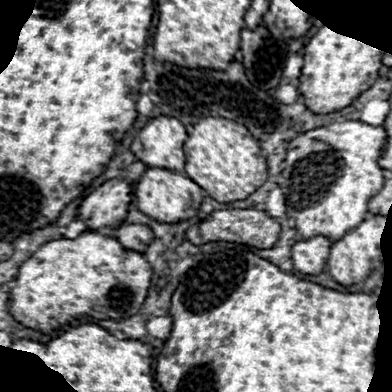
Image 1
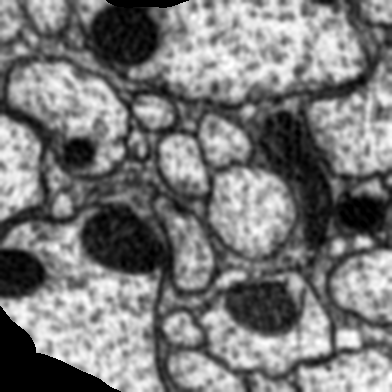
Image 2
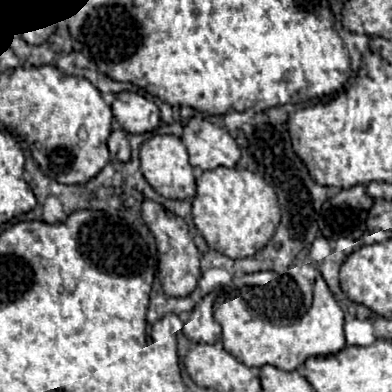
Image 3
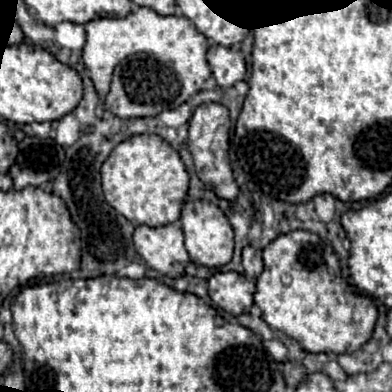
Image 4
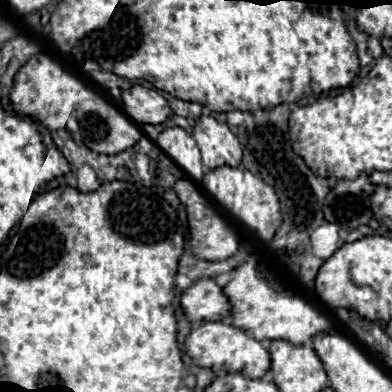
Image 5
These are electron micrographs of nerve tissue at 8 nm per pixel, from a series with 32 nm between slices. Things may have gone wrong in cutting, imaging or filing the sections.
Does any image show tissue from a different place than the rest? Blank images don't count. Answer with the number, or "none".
none

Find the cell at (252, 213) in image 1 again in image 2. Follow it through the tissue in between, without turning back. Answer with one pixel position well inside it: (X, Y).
(194, 268)

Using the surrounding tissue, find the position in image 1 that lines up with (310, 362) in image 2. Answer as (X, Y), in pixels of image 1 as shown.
(381, 152)

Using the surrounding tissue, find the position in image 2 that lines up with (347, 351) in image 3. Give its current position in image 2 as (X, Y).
(336, 357)

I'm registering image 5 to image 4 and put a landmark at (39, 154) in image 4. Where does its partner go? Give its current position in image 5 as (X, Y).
(349, 211)

